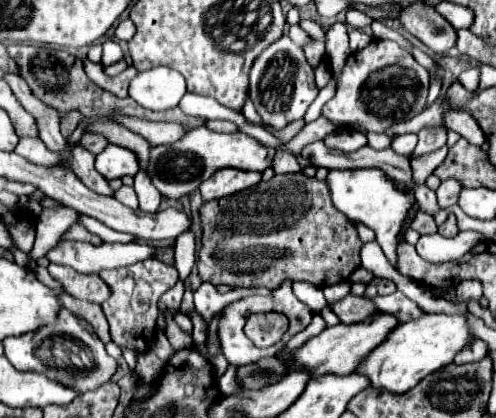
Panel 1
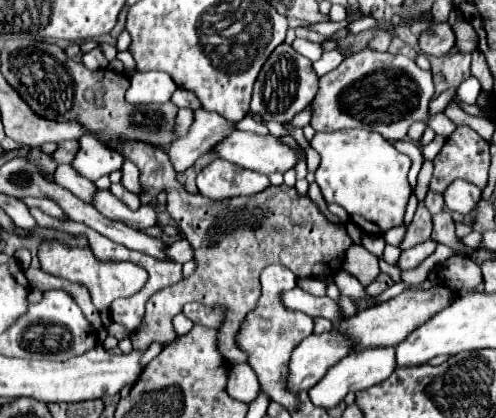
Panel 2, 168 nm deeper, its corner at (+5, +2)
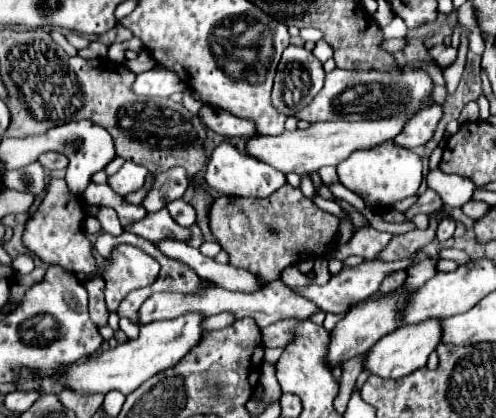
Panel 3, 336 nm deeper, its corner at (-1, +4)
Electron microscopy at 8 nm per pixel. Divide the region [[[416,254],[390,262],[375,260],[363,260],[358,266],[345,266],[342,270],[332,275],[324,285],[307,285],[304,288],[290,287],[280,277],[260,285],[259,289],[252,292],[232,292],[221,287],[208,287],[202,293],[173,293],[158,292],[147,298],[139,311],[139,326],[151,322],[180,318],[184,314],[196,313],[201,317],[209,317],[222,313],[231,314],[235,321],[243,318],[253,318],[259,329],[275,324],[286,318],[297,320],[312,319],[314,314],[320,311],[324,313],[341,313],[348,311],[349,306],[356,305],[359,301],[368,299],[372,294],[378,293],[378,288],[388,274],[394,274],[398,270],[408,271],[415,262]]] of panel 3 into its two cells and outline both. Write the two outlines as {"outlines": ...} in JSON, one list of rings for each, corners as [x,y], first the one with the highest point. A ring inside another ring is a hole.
{"outlines":[[[[416,254],[404,258],[404,260],[394,260],[390,262],[375,260],[363,260],[358,266],[345,266],[343,265],[342,270],[336,274],[332,275],[331,279],[324,285],[307,285],[304,288],[292,287],[292,289],[311,300],[316,306],[319,306],[320,311],[324,313],[341,313],[348,311],[349,306],[356,305],[359,301],[364,301],[368,299],[372,294],[378,293],[378,288],[383,282],[383,279],[388,276],[388,274],[394,274],[398,270],[408,271],[409,267],[415,262]]],[[[279,277],[260,285],[259,289],[252,292],[232,292],[231,290],[214,286],[208,287],[202,293],[154,293],[141,305],[138,325],[142,326],[151,322],[180,318],[188,313],[196,313],[201,317],[228,313],[235,317],[235,321],[247,317],[253,318],[259,329],[261,329],[286,318],[296,318],[300,321],[312,319],[314,314],[319,312],[319,306],[297,294],[292,287]]]]}

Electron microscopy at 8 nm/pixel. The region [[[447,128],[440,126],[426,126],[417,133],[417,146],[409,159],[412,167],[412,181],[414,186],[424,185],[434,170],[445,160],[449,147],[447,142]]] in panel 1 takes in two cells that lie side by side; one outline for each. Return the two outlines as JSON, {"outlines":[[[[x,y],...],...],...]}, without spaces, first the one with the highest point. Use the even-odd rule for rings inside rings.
{"outlines":[[[[426,126],[417,133],[417,146],[411,158],[435,152],[444,147],[447,142],[447,128],[440,126]]],[[[445,145],[435,152],[429,152],[425,155],[418,155],[409,159],[412,167],[412,181],[414,186],[424,185],[426,183],[427,178],[445,160],[448,150],[449,147]]]]}

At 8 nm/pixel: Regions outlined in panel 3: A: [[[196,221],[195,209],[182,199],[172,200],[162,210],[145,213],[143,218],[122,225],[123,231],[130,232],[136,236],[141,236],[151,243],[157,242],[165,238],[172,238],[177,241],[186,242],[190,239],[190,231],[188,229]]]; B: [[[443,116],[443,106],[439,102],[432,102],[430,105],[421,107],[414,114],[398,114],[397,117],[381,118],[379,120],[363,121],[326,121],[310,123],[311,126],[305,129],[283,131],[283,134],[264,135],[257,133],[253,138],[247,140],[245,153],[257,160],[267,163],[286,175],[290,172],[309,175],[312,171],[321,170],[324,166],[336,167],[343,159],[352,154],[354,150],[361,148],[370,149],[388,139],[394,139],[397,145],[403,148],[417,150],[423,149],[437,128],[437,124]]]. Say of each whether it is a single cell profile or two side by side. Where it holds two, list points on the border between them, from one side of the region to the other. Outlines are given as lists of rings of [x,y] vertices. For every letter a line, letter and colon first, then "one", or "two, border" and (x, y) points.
A: two, border (166, 207), (170, 217), (178, 225), (187, 228)
B: two, border (414, 114), (403, 127), (393, 138)

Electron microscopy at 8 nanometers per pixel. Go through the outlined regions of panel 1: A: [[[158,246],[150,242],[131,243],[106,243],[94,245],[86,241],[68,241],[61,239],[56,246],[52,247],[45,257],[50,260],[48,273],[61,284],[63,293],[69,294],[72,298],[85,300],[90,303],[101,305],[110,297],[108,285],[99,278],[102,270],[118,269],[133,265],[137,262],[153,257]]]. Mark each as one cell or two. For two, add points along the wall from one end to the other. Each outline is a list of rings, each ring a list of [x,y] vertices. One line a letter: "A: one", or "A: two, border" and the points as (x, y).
A: two, border (50, 263), (67, 265), (81, 273), (98, 274)

